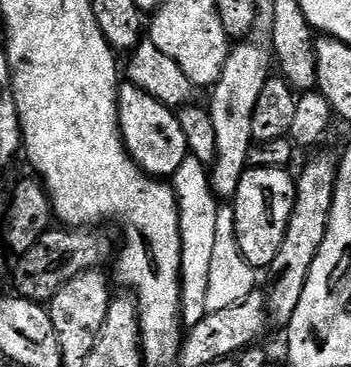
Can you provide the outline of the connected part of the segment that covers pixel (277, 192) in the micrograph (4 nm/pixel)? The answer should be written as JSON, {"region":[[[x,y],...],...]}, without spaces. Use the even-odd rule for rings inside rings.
{"region":[[[248,168],[239,179],[239,187],[231,199],[237,246],[243,259],[254,271],[268,270],[283,243],[291,211],[295,207],[297,183],[288,168],[255,169]]]}

